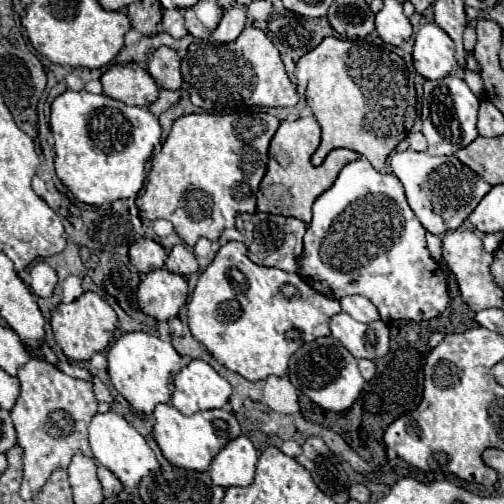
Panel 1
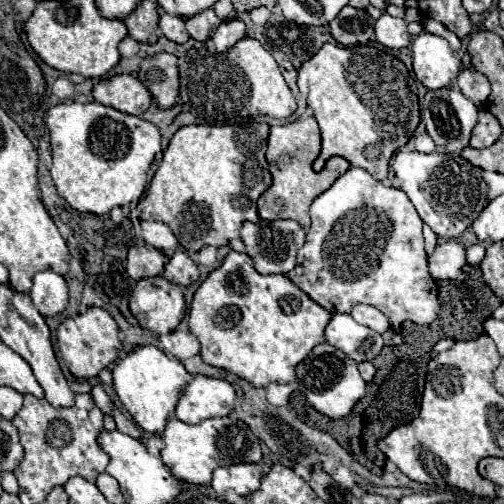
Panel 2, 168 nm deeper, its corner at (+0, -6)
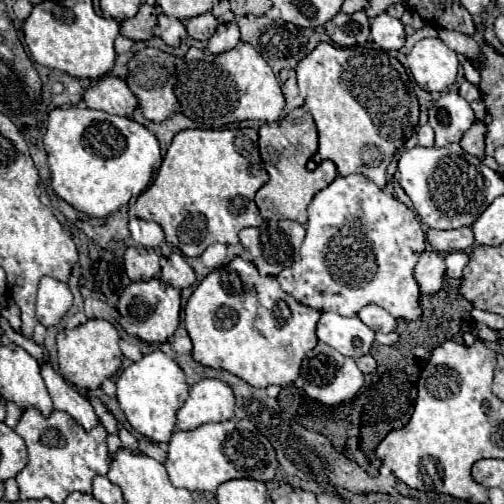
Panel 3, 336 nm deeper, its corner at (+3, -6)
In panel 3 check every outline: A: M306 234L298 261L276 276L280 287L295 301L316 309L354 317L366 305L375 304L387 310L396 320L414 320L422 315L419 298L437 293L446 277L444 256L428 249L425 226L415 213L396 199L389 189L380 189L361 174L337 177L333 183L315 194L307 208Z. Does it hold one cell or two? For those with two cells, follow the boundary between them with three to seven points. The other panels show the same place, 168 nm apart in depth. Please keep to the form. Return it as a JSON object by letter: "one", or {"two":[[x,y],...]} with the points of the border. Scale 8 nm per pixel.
{"A":{"two":[[427,247],[418,257],[412,269],[412,277],[420,295]]}}

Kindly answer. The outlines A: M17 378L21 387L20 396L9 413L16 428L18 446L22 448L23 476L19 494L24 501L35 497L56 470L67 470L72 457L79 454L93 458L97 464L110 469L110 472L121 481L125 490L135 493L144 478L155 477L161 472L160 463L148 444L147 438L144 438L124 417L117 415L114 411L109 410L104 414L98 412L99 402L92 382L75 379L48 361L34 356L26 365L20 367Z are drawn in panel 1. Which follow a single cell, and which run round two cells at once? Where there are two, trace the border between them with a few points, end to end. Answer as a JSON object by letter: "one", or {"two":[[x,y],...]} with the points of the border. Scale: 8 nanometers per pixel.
{"A":{"two":[[97,411],[86,428],[88,444],[93,457]]}}

